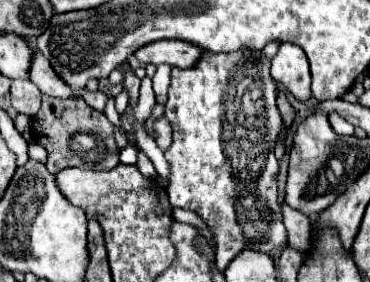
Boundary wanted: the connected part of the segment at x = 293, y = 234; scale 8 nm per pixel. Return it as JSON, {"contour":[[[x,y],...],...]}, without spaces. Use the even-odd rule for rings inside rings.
{"contour":[[[282,204],[282,220],[288,232],[288,246],[296,248],[298,252],[308,248],[310,242],[310,218],[302,216],[298,210],[290,208],[288,204]]]}

